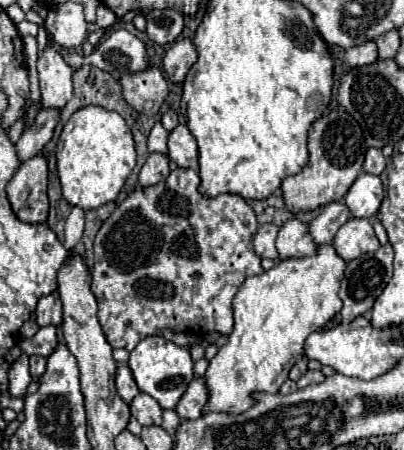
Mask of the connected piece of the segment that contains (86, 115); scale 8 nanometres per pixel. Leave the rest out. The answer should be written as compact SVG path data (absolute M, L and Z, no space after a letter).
M85 106L77 110L63 126L57 142L57 174L61 180L63 198L71 206L79 206L87 212L115 200L133 168L133 136L117 112L109 112L99 106Z

